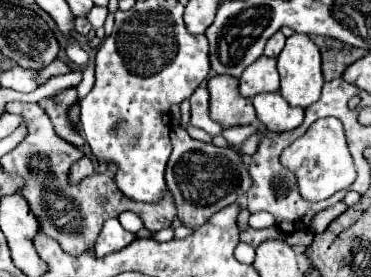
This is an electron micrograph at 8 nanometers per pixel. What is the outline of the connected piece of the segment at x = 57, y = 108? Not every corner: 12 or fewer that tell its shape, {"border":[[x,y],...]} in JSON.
{"border":[[65,89],[39,105],[47,111],[55,133],[83,149],[85,139],[69,119],[77,91]]}

